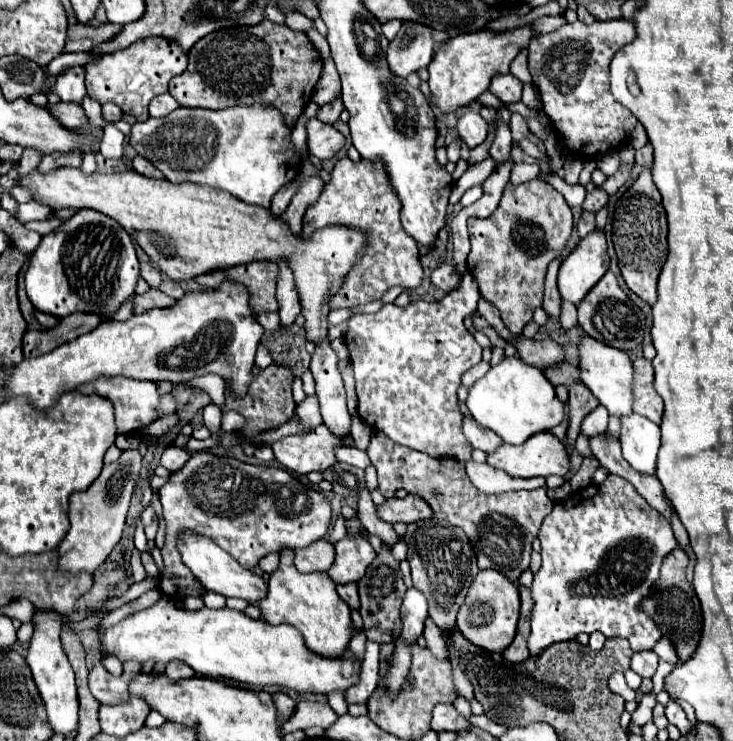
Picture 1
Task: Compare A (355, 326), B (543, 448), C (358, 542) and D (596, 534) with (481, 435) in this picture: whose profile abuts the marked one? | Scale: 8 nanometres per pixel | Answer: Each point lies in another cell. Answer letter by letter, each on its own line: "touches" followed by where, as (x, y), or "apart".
A: touches (463, 432)
B: touches (494, 449)
C: apart
D: apart

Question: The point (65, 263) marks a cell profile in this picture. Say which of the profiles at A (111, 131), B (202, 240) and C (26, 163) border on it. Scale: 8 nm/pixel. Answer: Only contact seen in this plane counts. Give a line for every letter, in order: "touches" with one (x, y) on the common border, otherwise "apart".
A: apart
B: touches (111, 219)
C: apart

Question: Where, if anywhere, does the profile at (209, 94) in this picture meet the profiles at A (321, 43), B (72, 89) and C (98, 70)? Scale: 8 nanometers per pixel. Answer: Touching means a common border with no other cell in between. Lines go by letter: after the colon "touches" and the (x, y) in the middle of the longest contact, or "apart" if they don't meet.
A: touches (314, 46)
B: apart
C: touches (180, 73)

